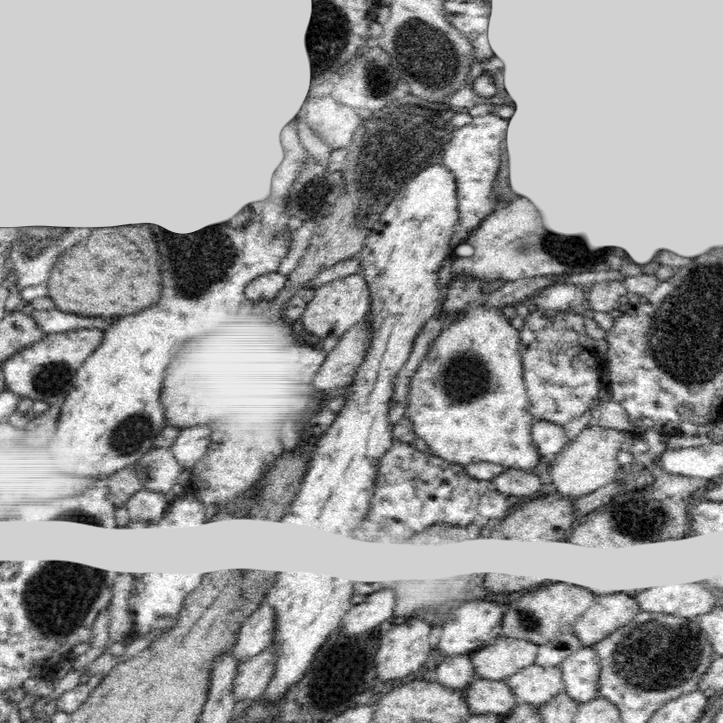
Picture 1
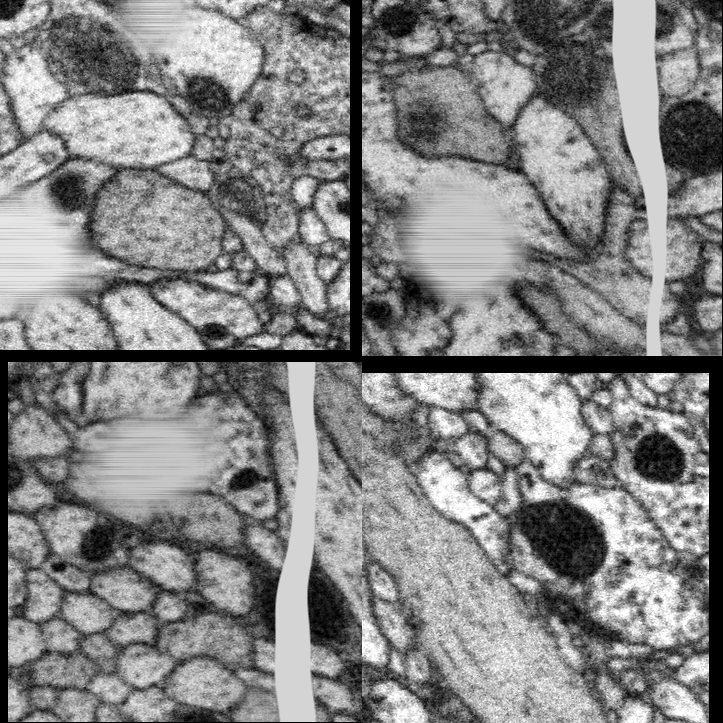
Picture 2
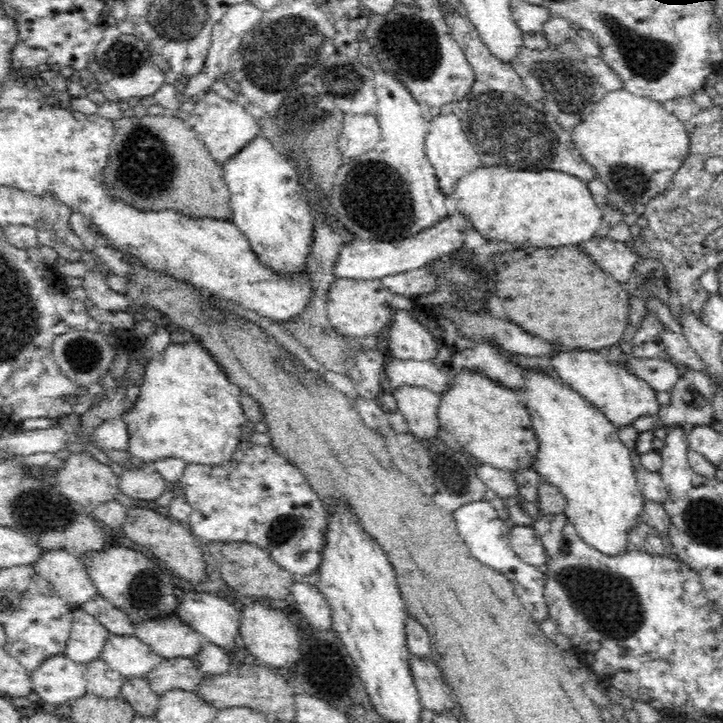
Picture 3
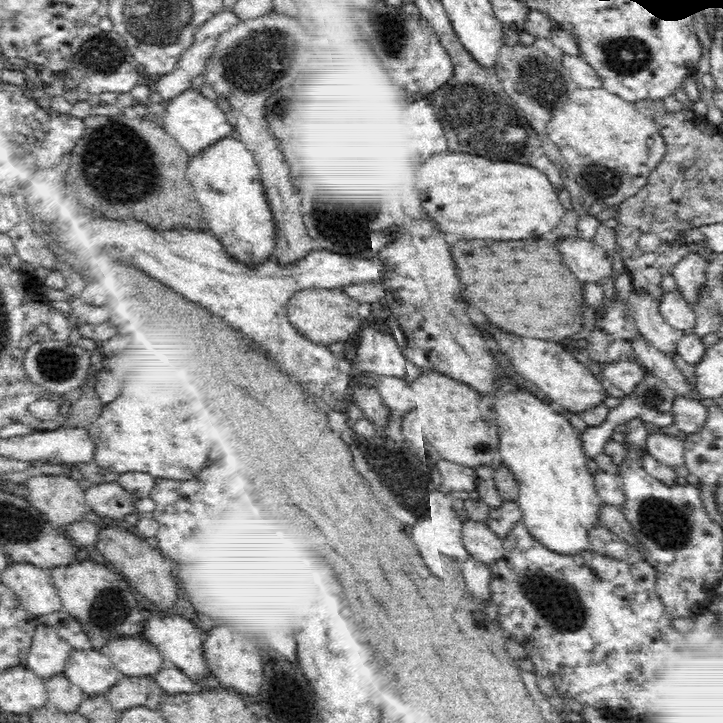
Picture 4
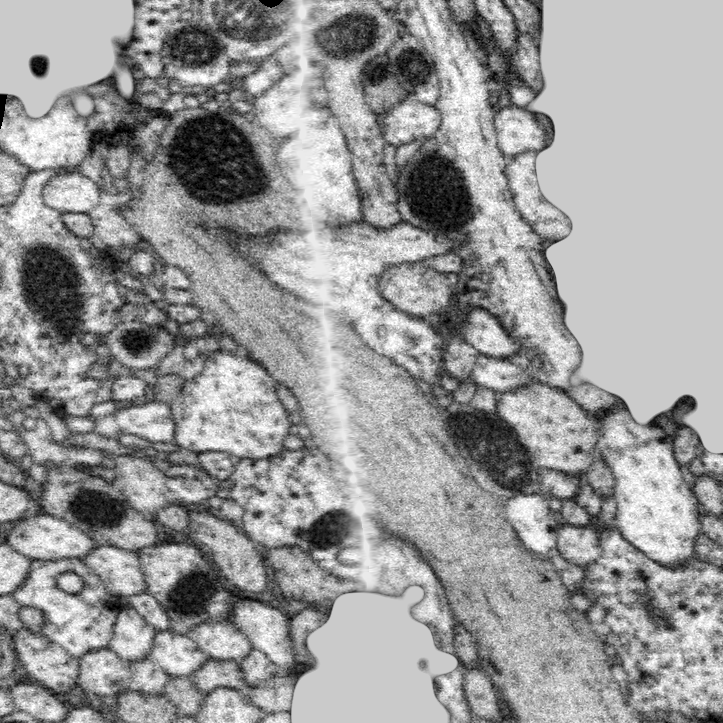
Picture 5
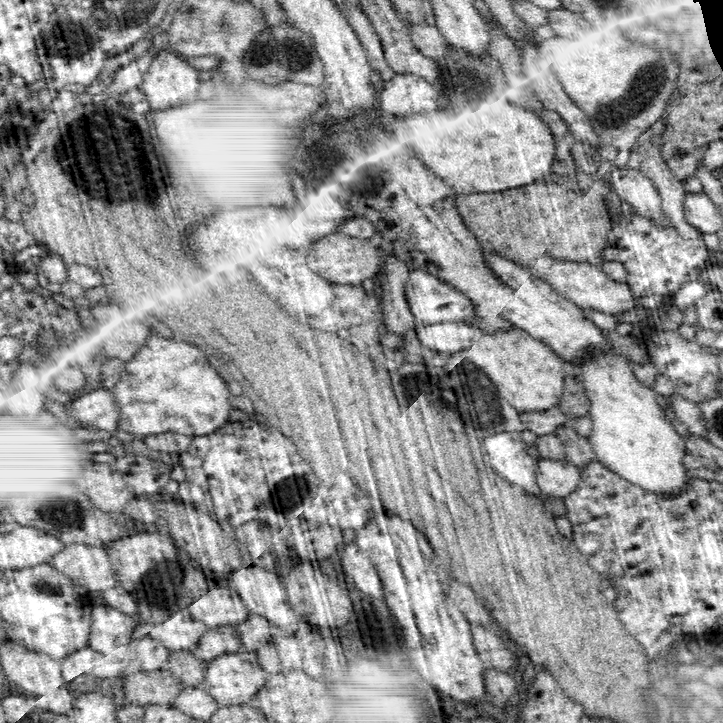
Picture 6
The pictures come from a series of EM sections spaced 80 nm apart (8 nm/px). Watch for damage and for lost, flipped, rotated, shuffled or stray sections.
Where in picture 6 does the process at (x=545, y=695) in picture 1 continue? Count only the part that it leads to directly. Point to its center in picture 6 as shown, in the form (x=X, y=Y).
(x=174, y=627)

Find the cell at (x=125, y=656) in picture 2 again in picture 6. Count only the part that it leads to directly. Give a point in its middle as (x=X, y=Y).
(x=233, y=679)

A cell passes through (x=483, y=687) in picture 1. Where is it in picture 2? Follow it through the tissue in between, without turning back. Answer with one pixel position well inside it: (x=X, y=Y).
(x=132, y=628)

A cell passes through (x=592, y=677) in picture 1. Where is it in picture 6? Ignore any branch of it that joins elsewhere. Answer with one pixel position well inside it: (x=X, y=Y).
(x=111, y=632)

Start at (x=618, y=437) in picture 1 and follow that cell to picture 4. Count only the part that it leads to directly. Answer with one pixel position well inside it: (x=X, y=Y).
(x=60, y=499)

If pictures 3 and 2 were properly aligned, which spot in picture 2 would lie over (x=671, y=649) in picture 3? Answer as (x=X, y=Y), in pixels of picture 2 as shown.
(x=633, y=586)

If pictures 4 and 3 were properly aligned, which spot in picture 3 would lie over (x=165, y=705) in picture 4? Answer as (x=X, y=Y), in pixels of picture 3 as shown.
(x=208, y=689)

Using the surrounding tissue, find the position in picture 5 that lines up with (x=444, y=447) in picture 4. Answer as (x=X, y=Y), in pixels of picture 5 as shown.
(x=538, y=449)

